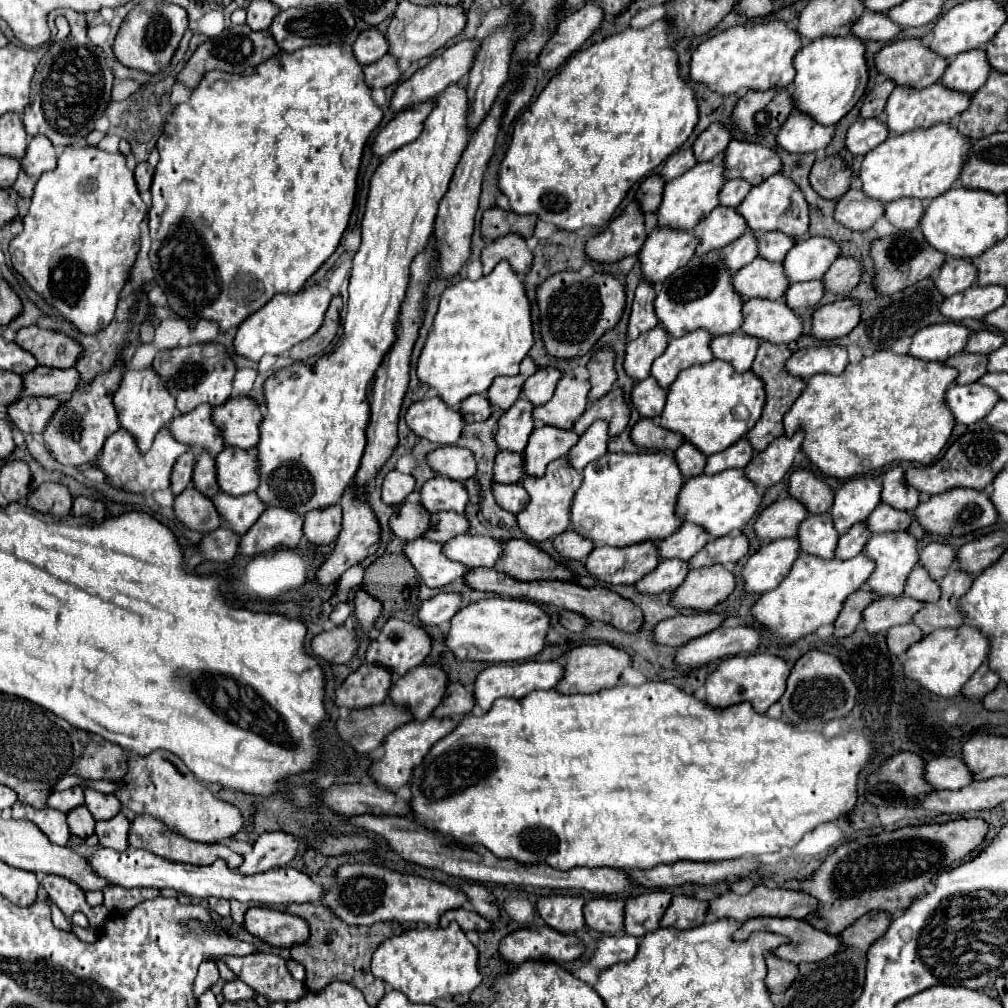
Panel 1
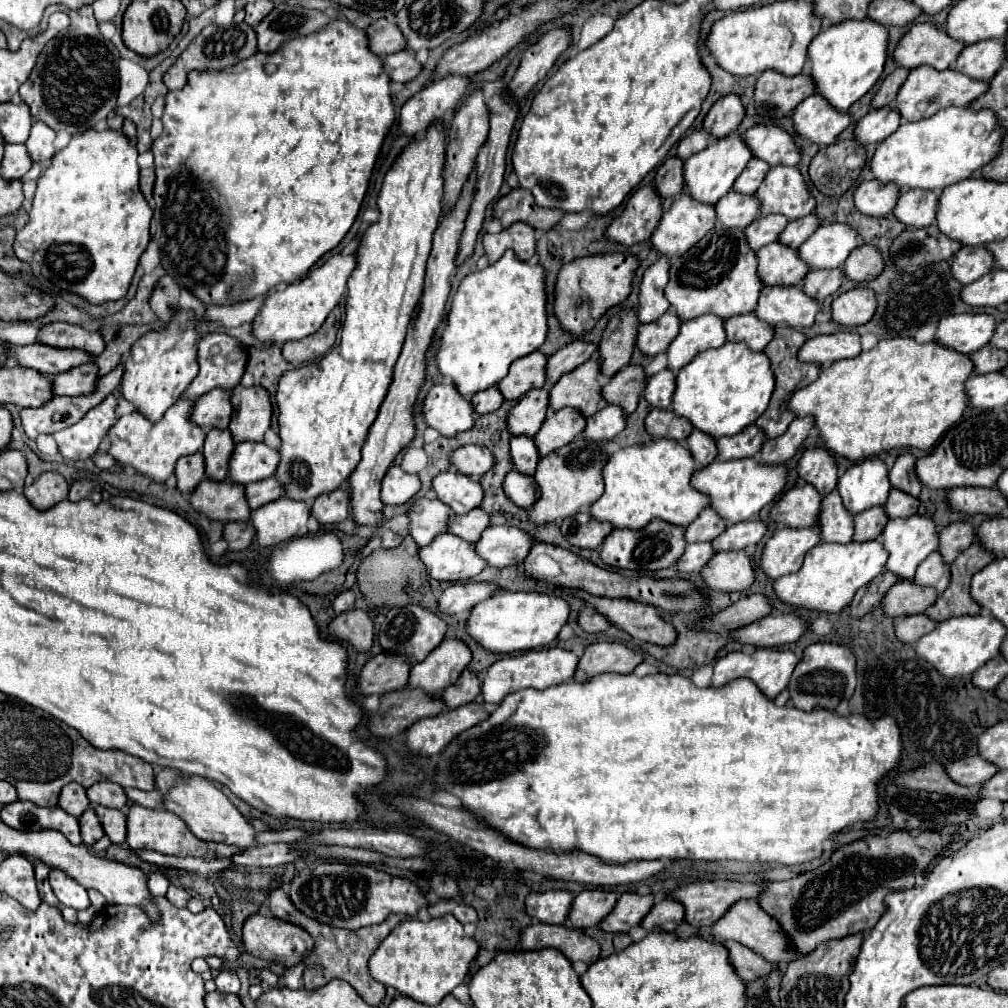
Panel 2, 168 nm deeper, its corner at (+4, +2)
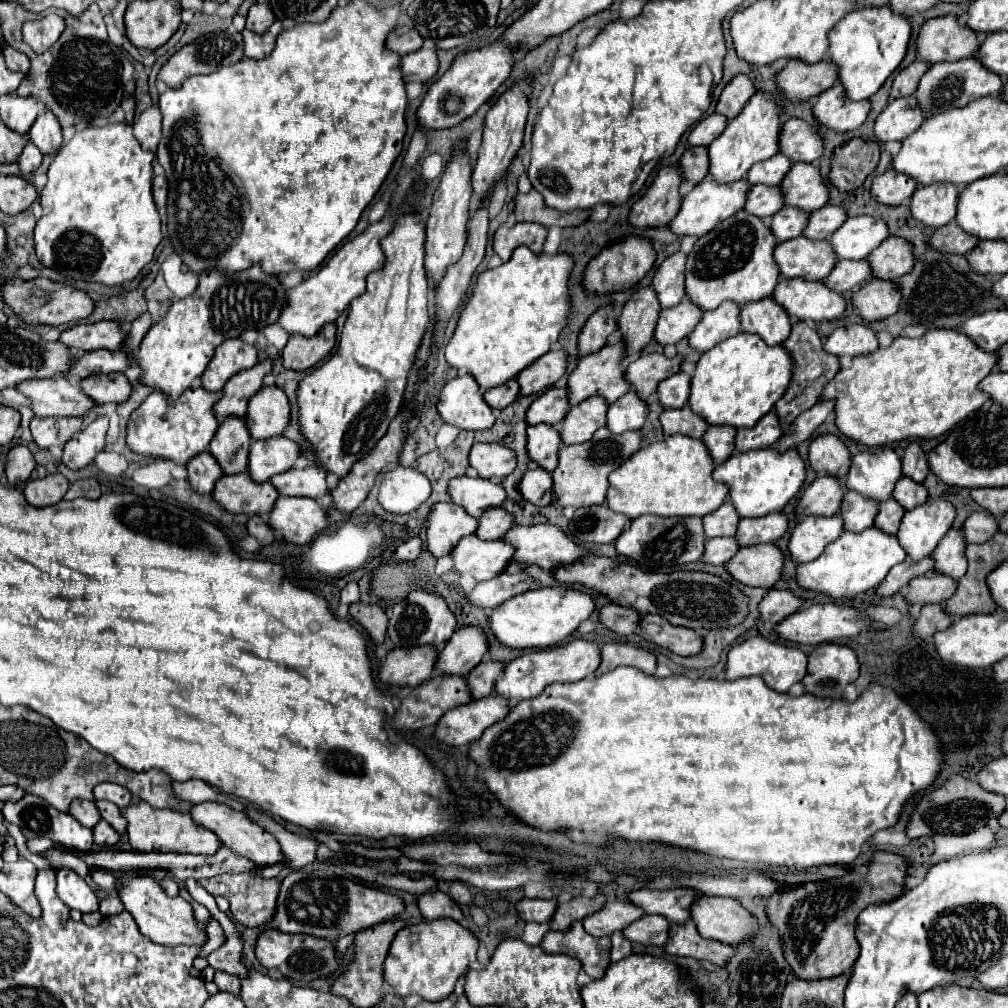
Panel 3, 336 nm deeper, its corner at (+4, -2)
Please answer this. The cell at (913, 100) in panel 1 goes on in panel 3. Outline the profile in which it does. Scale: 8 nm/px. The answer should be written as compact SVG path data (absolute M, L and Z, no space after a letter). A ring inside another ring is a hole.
M973 57L973 59L955 61L955 63L935 63L935 65L931 65L929 71L921 77L913 97L917 99L921 111L927 117L931 117L931 115L955 109L955 107L965 107L973 99L981 99L981 97L987 97L987 95L999 95L1001 89L1003 89L1003 79L999 75L991 73L989 69L985 69Z

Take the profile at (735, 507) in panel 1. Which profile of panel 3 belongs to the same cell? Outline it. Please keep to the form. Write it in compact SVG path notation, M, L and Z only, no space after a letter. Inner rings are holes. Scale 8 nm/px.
M775 449L733 453L725 463L715 467L713 479L729 487L729 499L733 501L741 519L763 517L767 513L781 511L797 495L805 481L805 463L795 449L785 453L777 453Z

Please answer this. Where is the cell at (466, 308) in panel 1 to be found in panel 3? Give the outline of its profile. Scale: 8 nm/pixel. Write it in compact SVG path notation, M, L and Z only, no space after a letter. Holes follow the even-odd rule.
M517 247L511 259L497 269L483 271L477 277L477 283L471 295L465 301L465 307L459 315L455 333L445 347L445 359L455 369L467 369L473 379L477 379L481 389L499 387L531 365L535 359L545 355L551 345L557 341L563 325L569 315L569 295L567 295L567 277L573 267L573 259L565 253L557 255L535 255L527 247Z

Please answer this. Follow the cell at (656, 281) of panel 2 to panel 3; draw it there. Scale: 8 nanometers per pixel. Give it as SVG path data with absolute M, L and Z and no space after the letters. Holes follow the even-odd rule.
M673 253L669 255L655 271L653 277L653 289L657 293L661 309L669 309L681 303L685 297L683 291L683 271L685 271L685 255L683 253Z

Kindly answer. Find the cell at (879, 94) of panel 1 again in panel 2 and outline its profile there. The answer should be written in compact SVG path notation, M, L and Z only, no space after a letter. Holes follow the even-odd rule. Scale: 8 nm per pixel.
M897 67L891 75L887 75L885 81L881 83L881 89L879 89L877 95L873 97L873 107L877 109L877 107L891 105L891 103L895 101L895 97L897 97L899 87L905 83L907 75L909 75L909 69L905 69L905 67Z

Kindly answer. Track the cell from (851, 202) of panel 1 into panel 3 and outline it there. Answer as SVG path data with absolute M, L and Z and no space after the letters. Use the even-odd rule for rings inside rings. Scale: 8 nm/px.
M887 169L883 175L873 179L871 197L881 205L897 207L913 195L915 187L917 187L917 183L911 177L895 173L893 169Z

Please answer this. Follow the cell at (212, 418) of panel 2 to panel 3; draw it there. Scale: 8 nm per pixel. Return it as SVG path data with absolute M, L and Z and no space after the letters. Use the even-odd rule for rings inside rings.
M271 361L257 363L251 369L245 369L229 379L229 383L223 387L223 397L213 405L215 417L223 419L227 415L235 417L245 417L247 411L247 401L249 397L261 389L263 377L271 371Z

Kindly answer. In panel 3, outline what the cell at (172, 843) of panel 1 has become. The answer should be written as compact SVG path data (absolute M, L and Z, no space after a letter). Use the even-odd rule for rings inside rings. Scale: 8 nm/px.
M139 801L137 805L131 803L125 811L123 817L127 819L127 837L131 847L137 847L135 851L149 853L149 851L175 851L175 853L203 853L203 855L213 855L219 849L219 839L215 833L209 829L197 827L189 813L181 811L171 811L171 809L153 809L151 805Z

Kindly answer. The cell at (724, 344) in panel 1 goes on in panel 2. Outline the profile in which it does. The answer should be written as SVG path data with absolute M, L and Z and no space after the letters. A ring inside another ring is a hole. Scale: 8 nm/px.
M755 313L735 315L725 321L727 341L747 341L753 351L763 351L773 339L773 327L761 321Z

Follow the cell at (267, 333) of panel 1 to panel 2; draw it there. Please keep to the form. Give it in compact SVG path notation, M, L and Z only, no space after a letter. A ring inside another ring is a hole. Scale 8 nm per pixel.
M333 255L329 261L325 261L321 267L313 269L309 277L303 277L283 289L277 289L269 293L265 305L261 307L259 315L253 321L253 335L259 341L267 343L285 343L285 341L295 341L303 339L311 333L315 333L325 317L337 307L341 295L345 293L345 285L353 269L357 267L357 255Z

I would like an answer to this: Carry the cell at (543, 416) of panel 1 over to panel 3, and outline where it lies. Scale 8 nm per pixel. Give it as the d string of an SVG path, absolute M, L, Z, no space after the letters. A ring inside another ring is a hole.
M615 343L615 345L605 345L601 351L587 355L585 359L579 361L577 369L569 375L567 379L567 399L571 405L579 405L581 401L585 401L587 397L603 397L607 401L607 405L615 403L619 397L623 397L631 387L623 377L623 343Z

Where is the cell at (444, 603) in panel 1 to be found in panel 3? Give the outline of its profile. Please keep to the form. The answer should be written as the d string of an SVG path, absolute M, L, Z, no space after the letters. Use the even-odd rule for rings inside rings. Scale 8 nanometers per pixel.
M519 571L513 575L507 573L499 573L497 577L493 577L491 581L481 581L473 587L473 591L465 593L465 601L475 605L475 607L497 607L503 601L525 593L527 589L533 587L533 581L527 573Z

